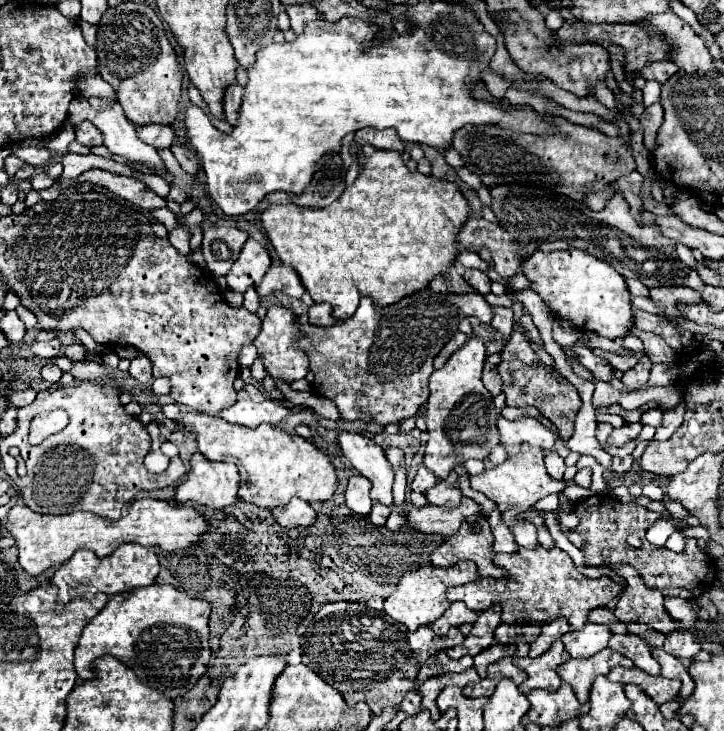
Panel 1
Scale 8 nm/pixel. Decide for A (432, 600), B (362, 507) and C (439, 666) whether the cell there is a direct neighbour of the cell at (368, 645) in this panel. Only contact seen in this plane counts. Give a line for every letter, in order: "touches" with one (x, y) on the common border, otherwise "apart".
A: touches (403, 623)
B: apart
C: touches (424, 663)

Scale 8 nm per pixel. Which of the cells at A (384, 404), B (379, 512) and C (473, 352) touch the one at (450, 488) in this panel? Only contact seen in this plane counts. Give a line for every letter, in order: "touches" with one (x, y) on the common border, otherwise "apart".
A: apart
B: apart
C: touches (447, 476)

